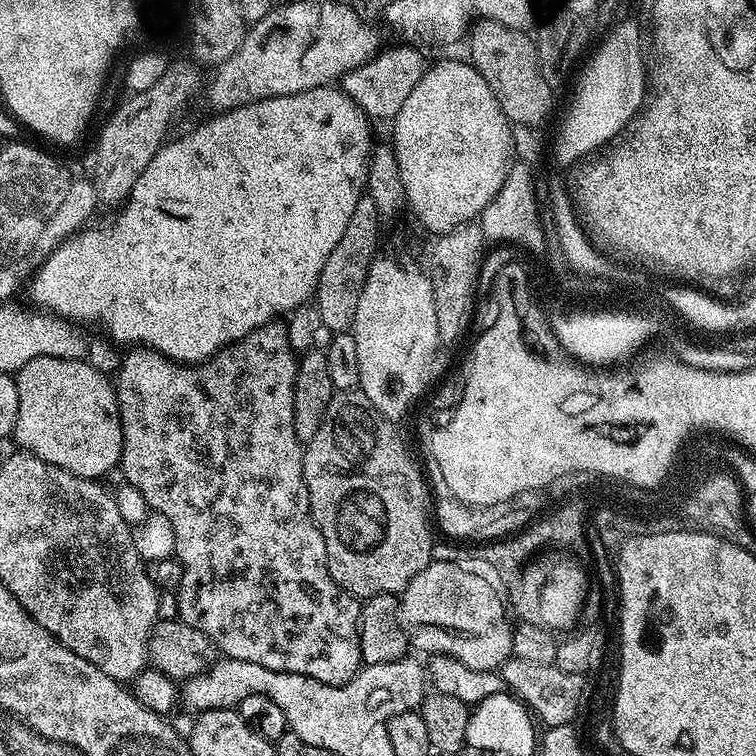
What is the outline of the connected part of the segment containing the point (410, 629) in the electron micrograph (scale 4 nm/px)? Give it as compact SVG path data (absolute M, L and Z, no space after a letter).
M438 561L426 566L399 593L400 624L408 636L413 649L437 656L453 656L458 662L466 662L474 670L487 672L499 669L500 665L512 655L512 629L504 617L504 604L500 596L476 572L467 572L467 567L459 563Z

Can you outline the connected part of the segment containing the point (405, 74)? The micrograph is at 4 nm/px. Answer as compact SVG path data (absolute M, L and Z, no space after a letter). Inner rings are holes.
M400 42L397 48L386 49L373 60L365 59L342 77L342 91L373 121L391 121L398 114L398 110L402 110L402 102L410 98L414 86L418 86L418 82L424 77L426 63L424 64L424 56L420 52L423 51L419 47Z

